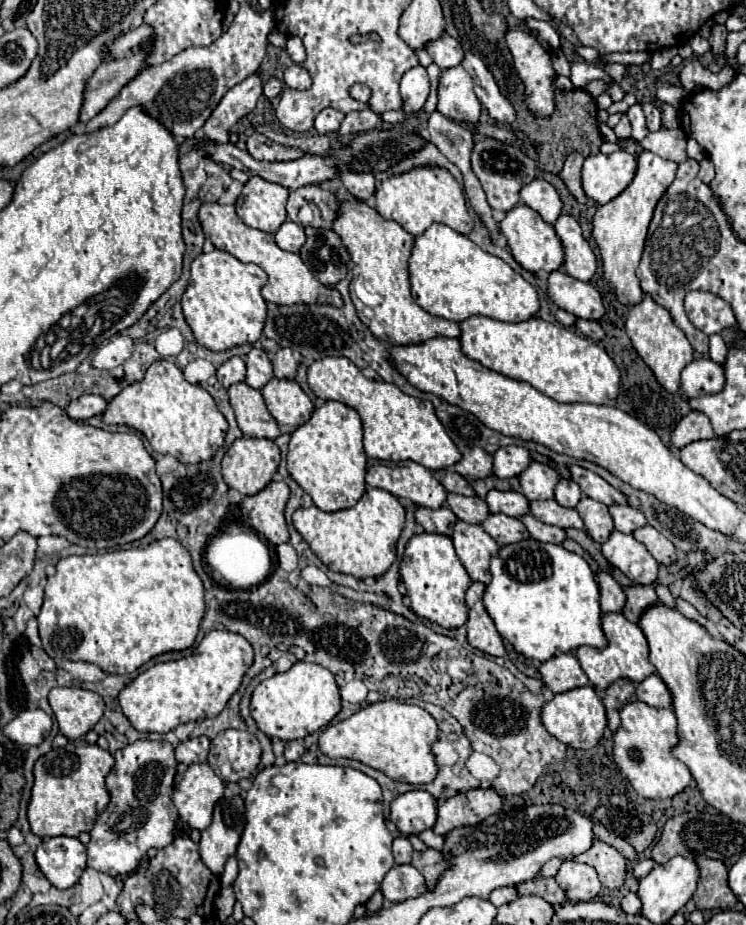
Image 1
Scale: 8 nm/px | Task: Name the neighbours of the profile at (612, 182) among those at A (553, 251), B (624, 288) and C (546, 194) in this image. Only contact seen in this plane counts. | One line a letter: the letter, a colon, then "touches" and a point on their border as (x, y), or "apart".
A: apart
B: touches (625, 188)
C: apart

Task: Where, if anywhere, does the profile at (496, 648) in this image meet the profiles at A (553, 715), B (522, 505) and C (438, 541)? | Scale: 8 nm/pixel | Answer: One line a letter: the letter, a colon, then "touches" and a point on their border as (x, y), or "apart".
A: apart
B: apart
C: touches (466, 603)

